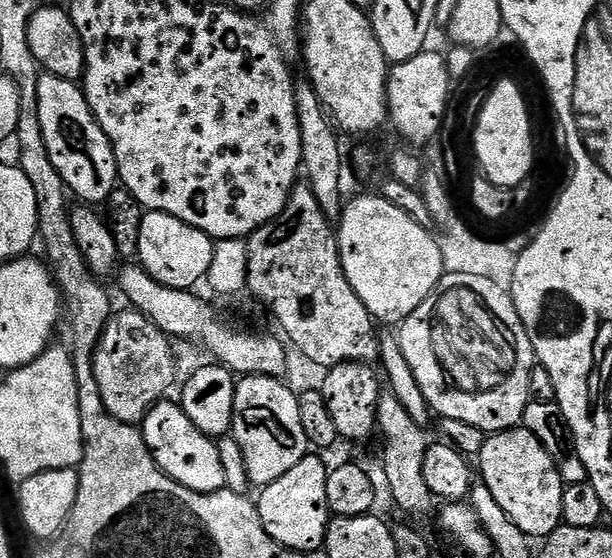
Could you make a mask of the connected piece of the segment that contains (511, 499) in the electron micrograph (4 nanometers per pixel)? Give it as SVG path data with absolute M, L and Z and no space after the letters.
M518 428L505 430L502 434L488 435L479 455L479 477L491 488L495 500L515 524L530 538L544 540L557 531L563 519L563 492L566 483L561 481L559 472L543 444L535 440L529 430Z

